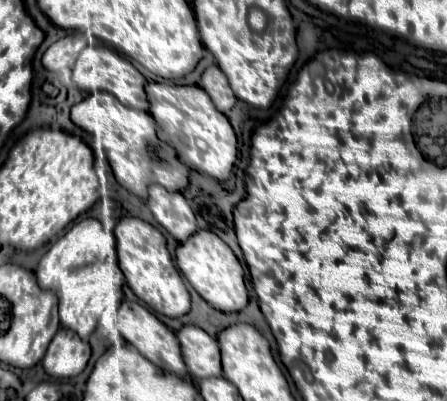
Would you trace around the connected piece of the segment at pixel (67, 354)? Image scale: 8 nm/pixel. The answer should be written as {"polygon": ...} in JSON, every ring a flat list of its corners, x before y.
{"polygon":[[67,328,59,332,49,342,49,348,41,360,45,372,53,378,73,378,89,362,91,348,77,334,71,334]]}

